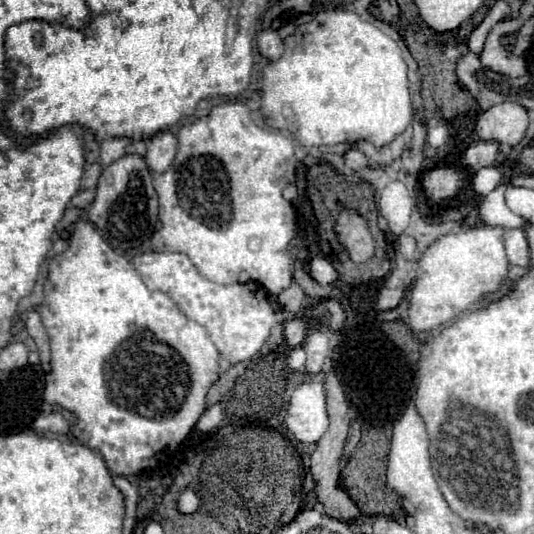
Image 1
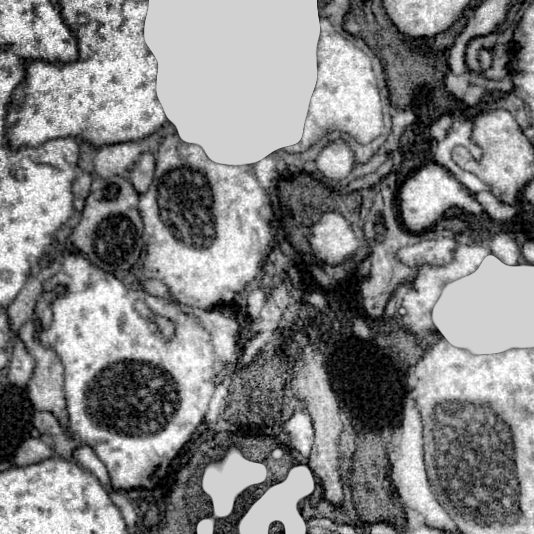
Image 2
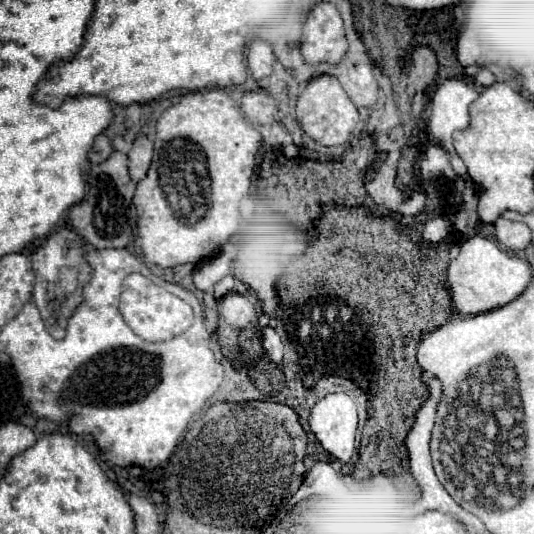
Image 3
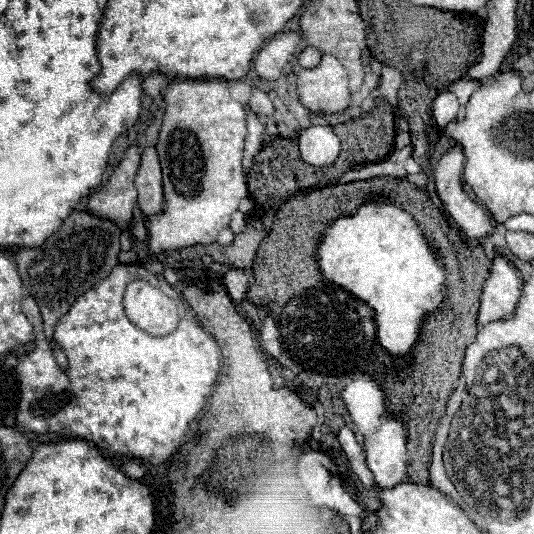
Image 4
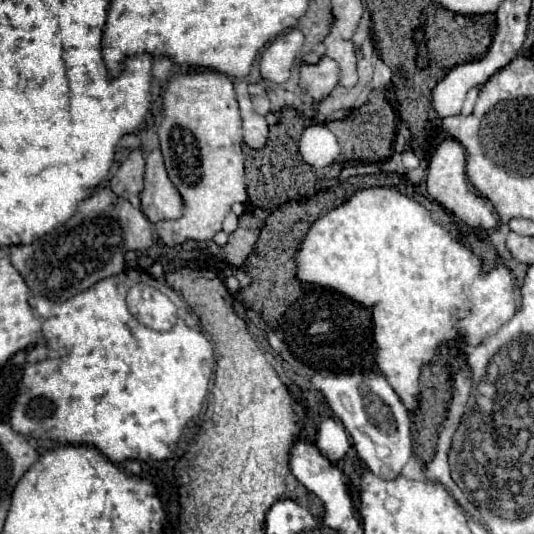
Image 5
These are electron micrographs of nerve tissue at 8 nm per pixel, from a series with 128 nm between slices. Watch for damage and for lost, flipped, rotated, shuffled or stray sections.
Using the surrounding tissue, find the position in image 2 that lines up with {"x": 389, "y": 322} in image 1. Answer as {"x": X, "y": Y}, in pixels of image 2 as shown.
{"x": 377, "y": 332}

